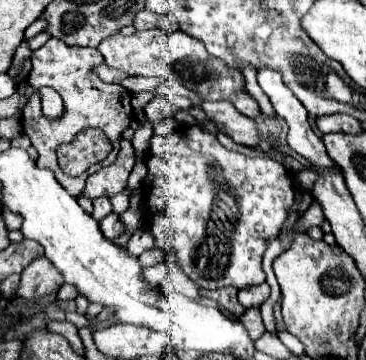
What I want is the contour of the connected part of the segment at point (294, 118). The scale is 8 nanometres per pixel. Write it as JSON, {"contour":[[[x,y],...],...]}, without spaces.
{"contour":[[[259,68],[257,80],[259,80],[259,86],[263,88],[263,92],[269,96],[275,112],[289,124],[287,144],[291,146],[291,150],[299,152],[301,156],[309,158],[315,166],[321,168],[321,164],[315,162],[315,156],[319,156],[319,160],[325,160],[323,140],[313,134],[305,106],[287,88],[281,72],[277,72],[273,68]]]}

